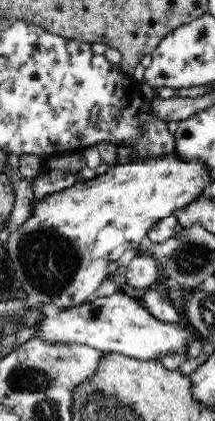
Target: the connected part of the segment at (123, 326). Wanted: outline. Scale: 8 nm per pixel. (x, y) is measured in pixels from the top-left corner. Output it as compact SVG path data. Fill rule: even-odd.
M123 290L107 297L99 297L87 304L79 304L79 307L59 310L55 318L47 316L35 328L39 338L49 343L63 341L63 343L79 343L99 349L104 353L127 355L137 360L161 360L167 354L185 354L189 350L189 344L199 339L188 324L170 324L167 321L158 320L149 312L137 297Z

